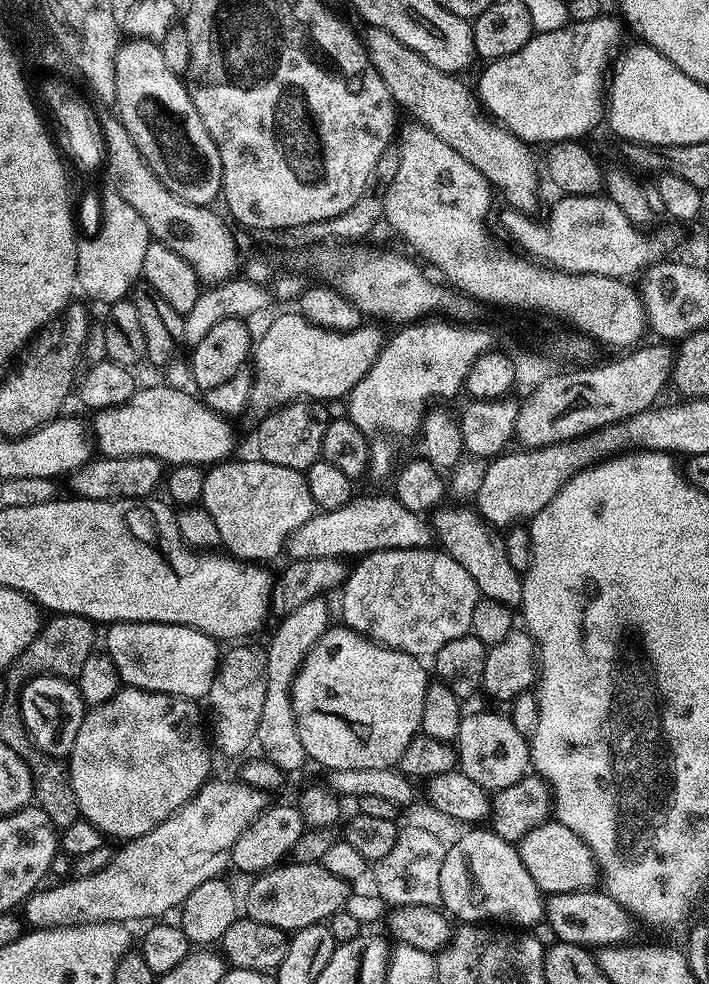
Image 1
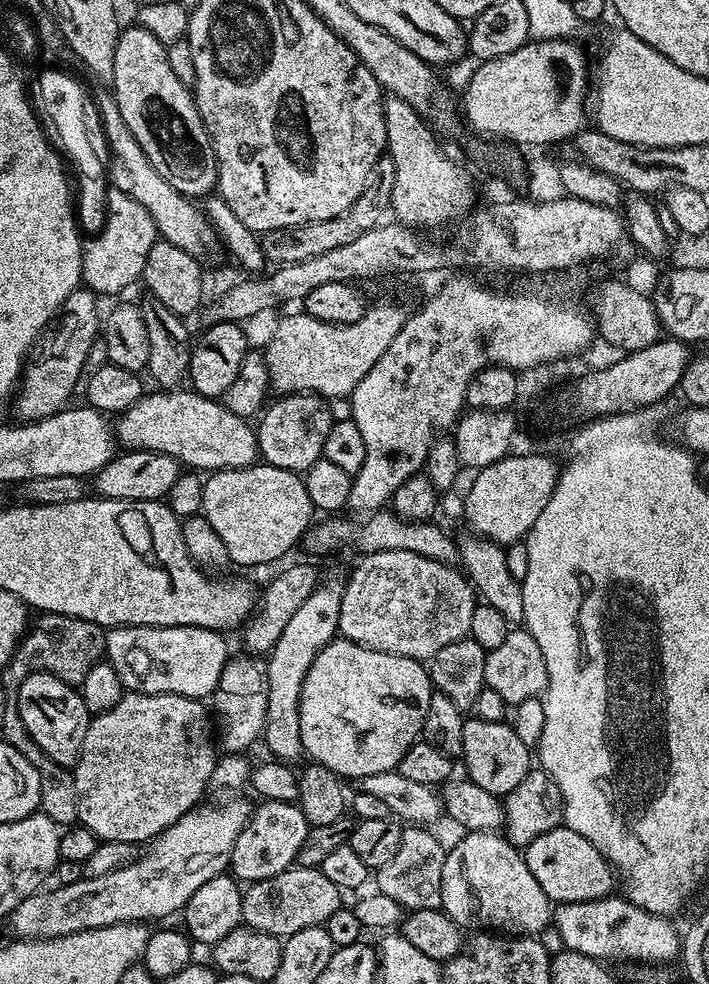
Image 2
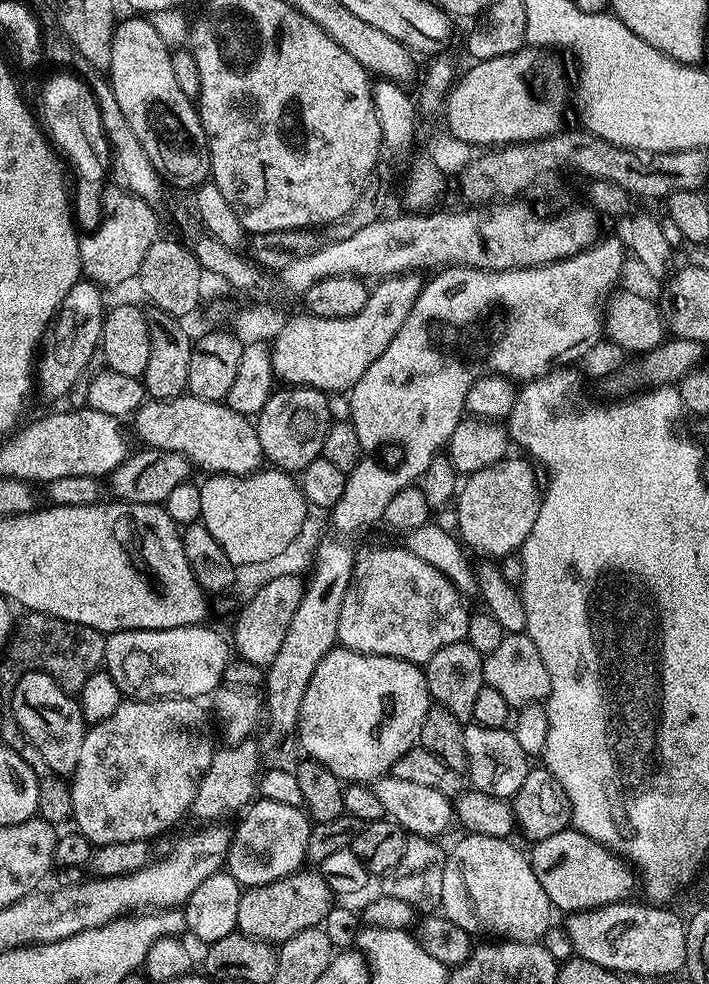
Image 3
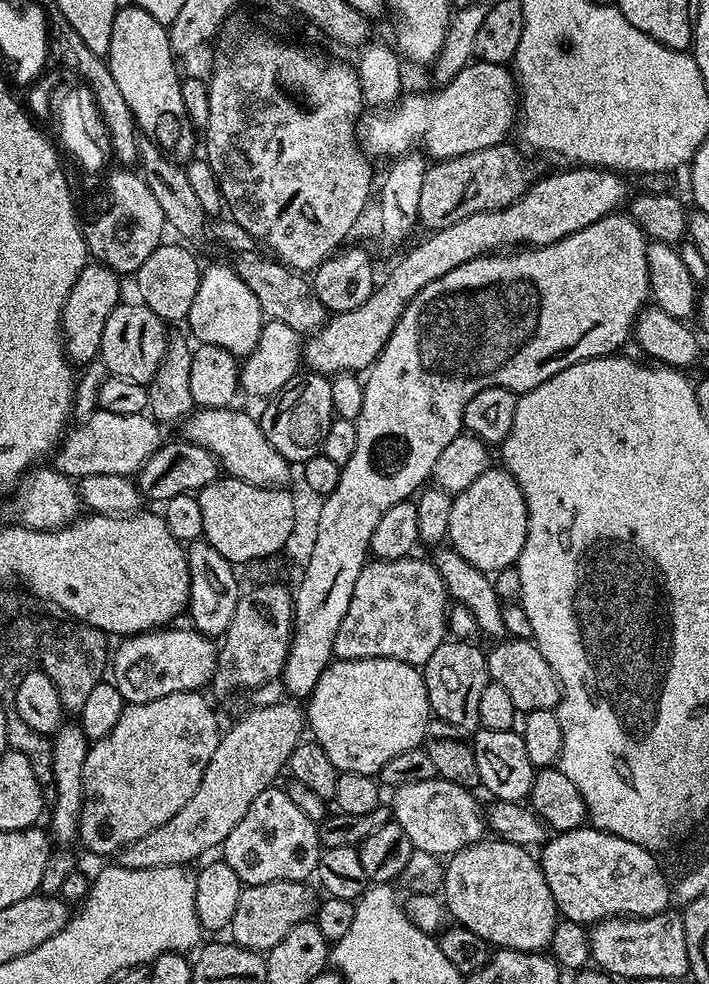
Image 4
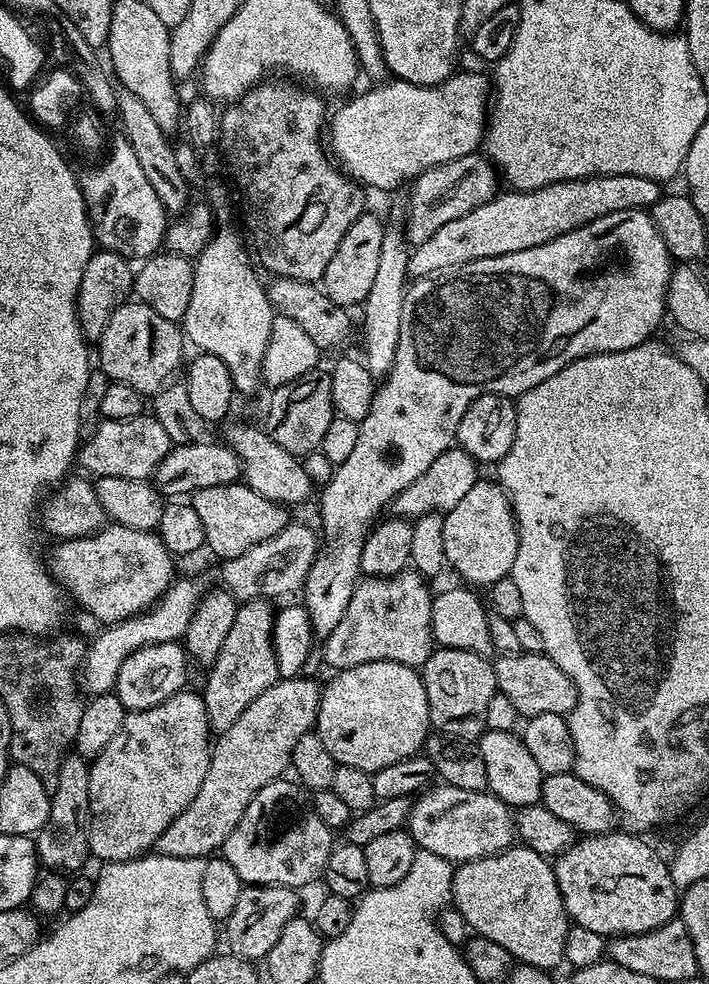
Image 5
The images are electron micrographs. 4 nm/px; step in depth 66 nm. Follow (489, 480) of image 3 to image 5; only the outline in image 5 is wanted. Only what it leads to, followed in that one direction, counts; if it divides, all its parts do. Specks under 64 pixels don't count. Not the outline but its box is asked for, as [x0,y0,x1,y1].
[442,479,518,586]

